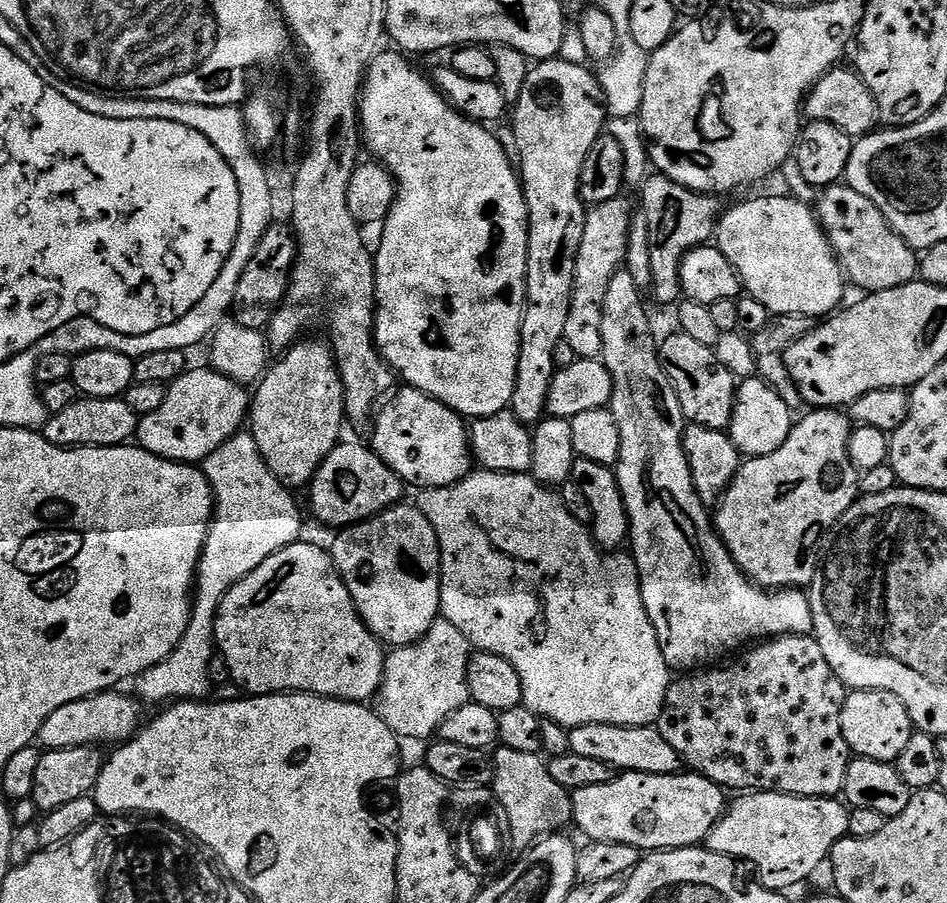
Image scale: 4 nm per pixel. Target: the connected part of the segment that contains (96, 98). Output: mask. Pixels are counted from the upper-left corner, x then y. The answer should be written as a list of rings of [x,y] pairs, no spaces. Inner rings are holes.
[[[60,82],[56,84],[58,94],[62,98],[70,98],[74,106],[86,110],[86,114],[94,114],[98,118],[115,118],[118,122],[143,122],[146,118],[162,118],[172,122],[182,122],[184,126],[190,126],[196,130],[196,136],[204,140],[204,132],[212,132],[214,142],[230,142],[232,136],[228,128],[234,124],[234,116],[242,116],[241,109],[236,106],[225,106],[222,108],[211,108],[201,104],[175,104],[169,100],[130,100],[127,98],[113,98],[103,94],[88,92],[85,88],[77,86],[72,82]]]

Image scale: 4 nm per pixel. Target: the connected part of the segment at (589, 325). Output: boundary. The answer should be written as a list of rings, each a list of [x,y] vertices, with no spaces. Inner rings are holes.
[[[624,198],[589,207],[584,218],[582,246],[578,250],[576,263],[576,289],[572,291],[570,318],[566,318],[564,342],[571,345],[576,357],[594,360],[602,350],[602,302],[606,290],[616,272],[625,267],[628,235],[632,225],[633,209],[628,209]]]

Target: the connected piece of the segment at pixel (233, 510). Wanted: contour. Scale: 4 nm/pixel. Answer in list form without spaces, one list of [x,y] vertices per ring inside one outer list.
[[[241,430],[234,438],[230,438],[214,454],[210,454],[202,462],[204,476],[212,487],[212,498],[214,501],[214,515],[212,524],[208,528],[208,537],[204,543],[204,549],[200,555],[200,566],[196,573],[194,585],[194,599],[192,601],[192,617],[186,626],[186,634],[182,634],[182,642],[169,654],[158,666],[146,670],[142,675],[135,677],[135,695],[145,705],[160,704],[167,705],[169,702],[204,702],[214,691],[214,685],[210,678],[210,662],[213,656],[217,655],[216,647],[216,619],[218,610],[222,606],[222,598],[242,578],[246,578],[266,558],[278,554],[286,546],[297,543],[300,536],[300,508],[291,491],[285,488],[284,483],[274,474],[270,474],[270,466],[262,458],[258,450],[258,442],[254,442],[251,431]]]

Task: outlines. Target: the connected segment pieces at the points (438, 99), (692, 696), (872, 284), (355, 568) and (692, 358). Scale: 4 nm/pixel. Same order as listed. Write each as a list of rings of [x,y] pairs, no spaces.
[[[384,50],[384,51],[381,51],[381,52],[380,52],[380,53],[379,53],[379,54],[377,54],[377,56],[375,56],[375,57],[374,57],[374,59],[372,59],[372,64],[371,64],[371,65],[370,65],[370,66],[369,66],[369,67],[368,67],[368,72],[367,72],[367,74],[365,74],[365,75],[364,75],[364,87],[363,87],[363,88],[361,88],[361,89],[360,89],[360,126],[361,126],[361,129],[362,129],[362,140],[363,140],[363,143],[364,143],[364,144],[365,144],[365,145],[366,145],[366,148],[367,148],[367,151],[368,151],[368,148],[369,148],[369,150],[370,150],[370,151],[372,151],[372,152],[373,152],[373,154],[374,154],[374,155],[376,155],[376,156],[373,156],[373,157],[375,157],[375,159],[376,159],[376,160],[377,160],[377,161],[379,161],[379,163],[381,163],[381,164],[383,164],[383,165],[384,165],[384,167],[385,167],[385,168],[387,168],[387,170],[388,170],[388,173],[390,173],[390,175],[391,175],[391,176],[393,176],[393,178],[394,178],[394,179],[396,179],[396,201],[395,201],[395,202],[394,202],[394,206],[393,206],[393,207],[392,207],[392,209],[391,209],[391,210],[390,210],[390,214],[389,214],[389,215],[388,215],[388,216],[387,216],[387,217],[386,217],[386,218],[385,218],[385,219],[384,219],[384,223],[383,223],[383,225],[382,225],[382,227],[381,227],[381,228],[380,228],[380,229],[379,229],[379,232],[380,232],[380,231],[381,231],[381,232],[380,232],[380,249],[378,249],[378,250],[377,250],[377,249],[375,249],[375,252],[374,252],[374,259],[375,259],[375,261],[376,261],[376,326],[375,326],[375,329],[374,329],[374,335],[375,335],[375,337],[376,337],[376,348],[377,348],[377,350],[378,350],[378,351],[380,351],[380,357],[381,357],[381,358],[383,358],[383,360],[384,360],[384,361],[386,361],[386,363],[387,363],[387,364],[388,364],[388,367],[389,367],[389,368],[391,368],[391,369],[392,369],[392,371],[393,371],[393,373],[395,373],[395,375],[396,375],[396,376],[397,376],[397,377],[399,377],[399,379],[400,379],[400,376],[401,376],[401,378],[402,378],[402,379],[404,379],[404,381],[403,381],[403,383],[404,383],[404,384],[405,384],[405,385],[407,385],[407,387],[409,387],[409,388],[416,388],[416,389],[417,389],[417,390],[419,390],[419,391],[420,391],[420,392],[425,392],[425,394],[427,394],[427,395],[428,395],[428,396],[432,396],[432,397],[433,397],[433,398],[434,398],[434,399],[436,399],[436,400],[437,400],[437,401],[438,401],[438,402],[442,402],[442,403],[443,403],[443,404],[445,404],[445,406],[447,406],[447,408],[452,408],[452,409],[453,409],[453,410],[454,410],[454,411],[455,411],[455,412],[458,412],[458,413],[460,413],[460,415],[461,415],[461,416],[463,416],[463,417],[465,417],[465,418],[479,418],[479,417],[481,417],[481,416],[489,416],[489,415],[490,415],[490,414],[498,414],[498,413],[499,413],[499,412],[503,412],[503,411],[505,411],[505,409],[507,409],[507,408],[508,408],[508,407],[509,407],[509,404],[510,404],[510,401],[511,401],[511,399],[512,399],[512,395],[513,395],[513,394],[514,394],[514,382],[515,382],[515,381],[516,381],[516,375],[517,375],[517,374],[518,374],[518,354],[519,354],[519,353],[520,353],[520,331],[521,331],[521,330],[522,330],[522,318],[523,318],[523,317],[524,317],[524,299],[525,299],[525,298],[526,298],[526,282],[527,282],[527,281],[528,281],[528,207],[527,207],[527,206],[526,206],[526,198],[525,198],[525,197],[524,197],[524,186],[523,186],[523,184],[521,184],[521,182],[520,182],[520,177],[519,177],[519,175],[518,175],[518,168],[517,168],[517,165],[516,165],[516,164],[515,164],[515,163],[514,163],[514,160],[513,160],[513,157],[512,157],[512,156],[511,156],[511,155],[510,155],[510,152],[509,152],[509,156],[510,156],[510,157],[508,157],[508,152],[507,152],[507,150],[506,150],[506,149],[504,149],[504,148],[503,148],[503,146],[502,146],[502,145],[500,145],[500,140],[499,140],[499,138],[498,138],[498,137],[496,137],[496,136],[495,136],[495,134],[494,134],[494,133],[492,133],[492,132],[495,132],[495,131],[493,131],[493,129],[492,129],[492,128],[491,128],[491,127],[488,127],[488,126],[485,126],[485,125],[482,125],[482,124],[476,124],[476,123],[474,123],[474,122],[473,122],[473,121],[472,121],[472,120],[471,120],[471,119],[470,119],[470,118],[466,118],[466,117],[465,117],[465,116],[464,116],[464,115],[462,115],[462,114],[461,114],[461,113],[460,113],[460,112],[458,112],[458,111],[456,111],[456,109],[455,109],[455,108],[453,108],[453,107],[452,107],[452,105],[451,105],[451,104],[449,104],[449,102],[448,102],[448,99],[447,99],[447,98],[446,98],[446,97],[444,97],[444,96],[443,96],[443,95],[442,95],[442,93],[441,93],[441,92],[440,92],[440,90],[439,90],[439,88],[437,88],[437,87],[436,87],[436,85],[435,85],[435,84],[433,84],[433,83],[432,83],[432,81],[431,81],[431,79],[429,79],[429,77],[428,77],[428,76],[427,76],[427,75],[425,75],[425,76],[423,76],[423,74],[422,74],[422,73],[420,73],[420,72],[419,72],[419,70],[418,70],[418,69],[416,69],[416,68],[415,68],[415,66],[414,66],[414,65],[412,65],[412,64],[411,64],[411,62],[410,62],[410,61],[408,61],[408,60],[411,60],[411,59],[409,59],[409,57],[408,57],[408,56],[407,56],[407,55],[404,55],[404,54],[401,54],[401,53],[400,53],[400,52],[399,52],[399,51],[396,51],[396,50],[391,50],[391,51],[392,51],[392,52],[387,52],[387,50]]]
[[[815,635],[769,638],[749,647],[744,654],[744,660],[738,661],[737,664],[725,663],[723,666],[712,666],[707,670],[697,671],[695,674],[681,675],[669,683],[668,693],[664,699],[664,709],[658,721],[662,738],[666,738],[666,742],[670,742],[670,746],[674,746],[674,750],[679,754],[681,761],[691,771],[698,773],[699,776],[710,778],[725,790],[737,788],[735,791],[740,794],[777,792],[787,796],[809,796],[810,798],[818,798],[819,796],[839,797],[844,791],[846,770],[850,759],[846,738],[842,738],[842,718],[840,717],[840,708],[844,704],[846,686],[840,681],[838,674],[834,674],[830,662],[826,662],[826,654],[822,654],[822,646],[818,646]]]
[[[844,182],[825,187],[819,194],[820,205],[815,205],[814,211],[828,236],[836,261],[851,283],[853,280],[858,287],[865,288],[865,293],[871,294],[894,290],[917,279],[917,253],[888,225],[882,210],[878,210],[870,198],[862,198],[858,190]]]
[[[408,502],[395,504],[393,508],[388,508],[385,512],[379,512],[378,515],[370,520],[364,520],[360,524],[352,524],[348,528],[341,528],[335,533],[336,541],[330,547],[330,555],[336,564],[336,569],[340,572],[340,577],[344,580],[346,590],[350,590],[350,598],[362,618],[362,622],[379,638],[380,643],[392,648],[401,648],[407,644],[417,644],[434,626],[434,622],[440,616],[440,547],[438,538],[434,534],[434,526],[426,522],[426,514],[422,514],[420,509]]]
[[[676,330],[673,336],[659,341],[660,361],[666,370],[666,378],[670,378],[670,386],[674,386],[674,394],[678,398],[678,406],[682,406],[682,414],[688,424],[706,426],[710,430],[725,431],[732,422],[734,402],[738,381],[734,373],[726,370],[722,362],[718,362],[715,348],[702,346],[690,338],[690,334]]]

